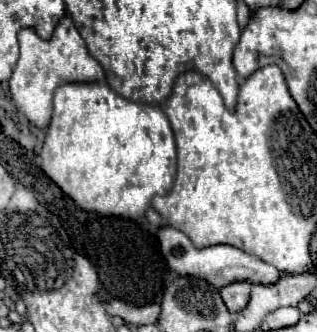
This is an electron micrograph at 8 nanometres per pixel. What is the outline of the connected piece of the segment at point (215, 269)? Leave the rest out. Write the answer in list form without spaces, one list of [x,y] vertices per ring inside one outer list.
[[[163,227],[159,233],[159,245],[161,245],[161,253],[169,265],[171,271],[179,273],[179,275],[195,275],[195,277],[203,277],[205,281],[211,281],[211,285],[215,285],[217,289],[229,285],[229,283],[237,283],[237,281],[247,281],[253,285],[273,285],[281,279],[281,273],[273,267],[263,263],[261,259],[231,247],[231,245],[213,245],[213,247],[205,247],[205,249],[197,249],[191,239],[175,229],[175,227]]]

